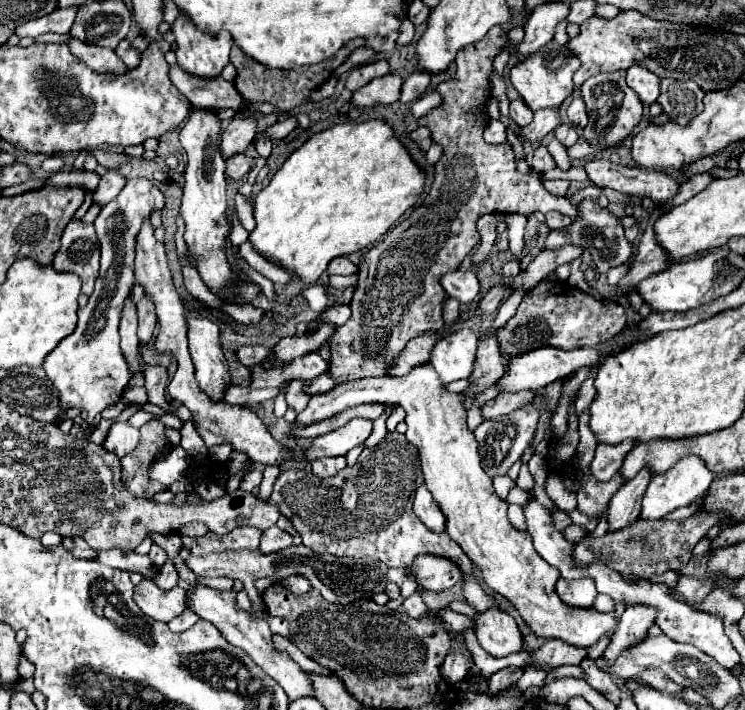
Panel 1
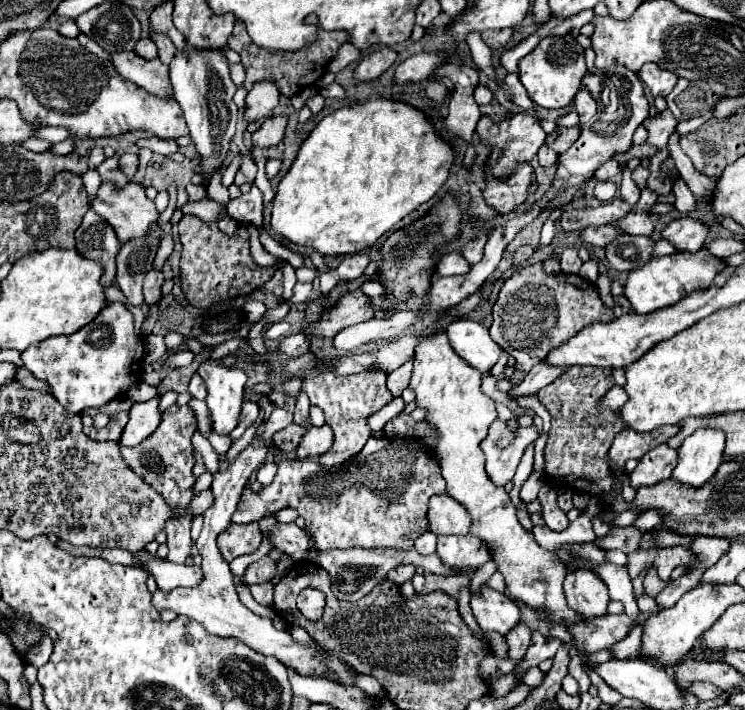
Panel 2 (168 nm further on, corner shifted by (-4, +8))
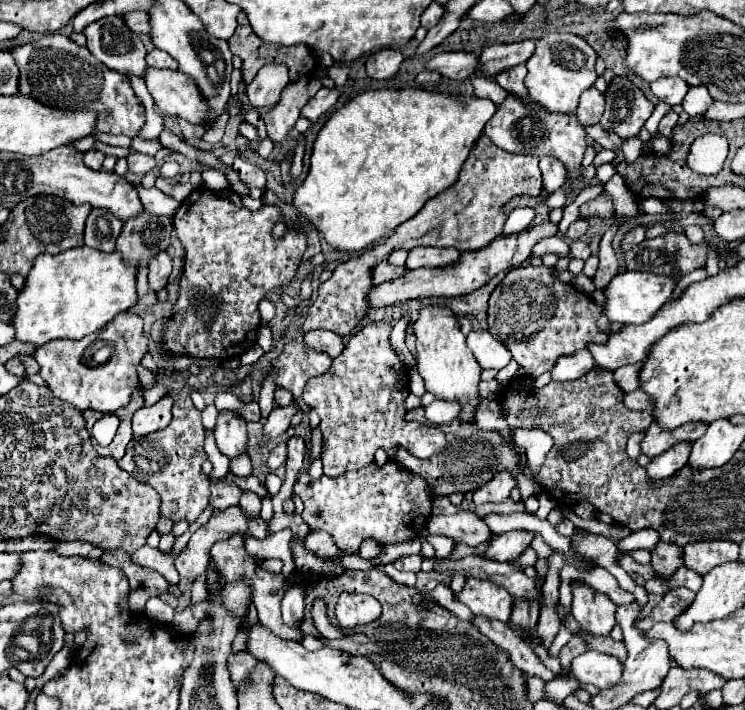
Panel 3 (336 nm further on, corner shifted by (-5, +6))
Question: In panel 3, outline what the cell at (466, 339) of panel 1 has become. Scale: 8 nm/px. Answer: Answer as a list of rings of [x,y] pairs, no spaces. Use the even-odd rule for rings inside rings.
[[[472,330],[468,334],[468,346],[474,352],[474,356],[482,368],[500,370],[512,360],[510,350],[500,340],[496,340],[490,332]]]

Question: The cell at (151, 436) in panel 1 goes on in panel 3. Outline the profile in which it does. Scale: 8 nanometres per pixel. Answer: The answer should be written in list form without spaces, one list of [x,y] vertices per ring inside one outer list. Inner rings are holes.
[[[186,398],[174,402],[174,418],[170,426],[142,438],[132,438],[118,466],[128,474],[132,474],[134,478],[138,478],[138,482],[152,486],[160,494],[162,516],[170,518],[172,522],[178,522],[182,518],[194,522],[204,512],[210,500],[210,488],[208,488],[210,480],[202,472],[204,460],[206,460],[206,452],[204,452],[202,414],[200,410],[194,408],[192,400]]]

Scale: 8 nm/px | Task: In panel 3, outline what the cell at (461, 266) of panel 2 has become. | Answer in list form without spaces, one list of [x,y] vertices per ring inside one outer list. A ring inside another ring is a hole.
[[[420,246],[420,248],[412,248],[408,252],[406,266],[410,270],[422,268],[422,266],[446,266],[446,264],[454,264],[454,260],[458,260],[458,256],[460,256],[460,252],[456,248]]]

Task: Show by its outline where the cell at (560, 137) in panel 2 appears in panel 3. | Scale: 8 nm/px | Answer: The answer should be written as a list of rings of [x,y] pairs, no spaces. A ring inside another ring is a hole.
[[[508,94],[508,98],[498,106],[494,118],[490,118],[490,122],[486,124],[484,134],[490,136],[490,140],[502,150],[508,150],[512,154],[530,154],[538,158],[554,156],[566,166],[572,178],[582,176],[580,168],[582,168],[584,152],[588,148],[588,140],[586,140],[588,134],[584,126],[578,122],[578,118],[572,114],[552,114],[542,106],[538,108],[532,106],[532,100],[520,100],[518,96]]]

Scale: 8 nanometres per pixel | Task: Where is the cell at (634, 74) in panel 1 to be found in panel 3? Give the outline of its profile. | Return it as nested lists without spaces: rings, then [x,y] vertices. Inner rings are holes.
[[[676,76],[674,78],[658,78],[656,82],[650,84],[650,88],[658,100],[668,102],[670,106],[682,104],[686,92],[690,90],[690,86],[686,82],[682,82],[682,78],[676,78]]]

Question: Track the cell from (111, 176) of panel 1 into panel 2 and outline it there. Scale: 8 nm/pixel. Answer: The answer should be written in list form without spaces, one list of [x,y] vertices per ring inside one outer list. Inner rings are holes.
[[[123,154],[123,156],[119,158],[119,166],[121,166],[121,172],[131,178],[131,176],[137,172],[137,166],[139,166],[137,154]]]

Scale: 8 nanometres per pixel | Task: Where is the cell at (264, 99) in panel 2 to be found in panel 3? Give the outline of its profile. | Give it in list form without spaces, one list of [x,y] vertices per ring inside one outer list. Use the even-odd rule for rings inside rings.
[[[266,64],[262,70],[258,70],[256,78],[248,84],[248,100],[254,108],[272,108],[286,84],[290,82],[288,78],[288,68],[284,64]]]

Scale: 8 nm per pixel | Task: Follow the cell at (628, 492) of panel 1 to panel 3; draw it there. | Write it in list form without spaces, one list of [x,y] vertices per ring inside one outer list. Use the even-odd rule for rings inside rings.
[[[678,442],[670,450],[666,450],[666,454],[652,458],[652,462],[646,466],[650,480],[664,480],[674,476],[688,462],[690,450],[692,450],[690,442]]]

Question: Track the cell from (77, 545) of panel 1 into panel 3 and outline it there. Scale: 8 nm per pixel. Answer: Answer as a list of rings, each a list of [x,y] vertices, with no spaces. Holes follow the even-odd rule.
[[[116,550],[116,566],[130,578],[130,614],[142,614],[144,612],[144,604],[148,602],[148,598],[152,596],[160,596],[160,594],[172,594],[172,596],[180,596],[178,586],[172,586],[164,580],[162,574],[158,574],[156,570],[148,570],[142,568],[138,564],[130,562],[130,556],[122,550]]]

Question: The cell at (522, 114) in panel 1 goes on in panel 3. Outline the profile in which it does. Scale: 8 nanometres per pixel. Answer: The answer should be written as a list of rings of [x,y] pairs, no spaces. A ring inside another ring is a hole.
[[[518,64],[518,66],[512,66],[508,70],[502,70],[494,76],[494,80],[504,88],[508,90],[510,94],[516,94],[520,98],[526,98],[526,86],[524,86],[524,78],[526,78],[526,66],[524,64]]]

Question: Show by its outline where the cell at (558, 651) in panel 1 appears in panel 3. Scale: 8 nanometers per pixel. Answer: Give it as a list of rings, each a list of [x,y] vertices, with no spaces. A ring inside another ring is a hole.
[[[674,588],[664,594],[664,598],[656,604],[656,608],[652,610],[652,614],[648,618],[634,622],[634,626],[644,632],[650,626],[654,626],[656,622],[672,622],[676,616],[682,614],[682,610],[686,610],[694,602],[694,598],[696,598],[696,594],[692,590]]]

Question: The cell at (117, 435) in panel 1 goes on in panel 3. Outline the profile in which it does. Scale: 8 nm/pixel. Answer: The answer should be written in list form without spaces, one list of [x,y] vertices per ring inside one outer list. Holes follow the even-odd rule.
[[[166,396],[162,398],[160,402],[152,404],[152,406],[144,406],[140,408],[134,418],[132,418],[132,432],[134,432],[134,438],[140,438],[140,436],[146,436],[150,432],[156,432],[156,430],[162,430],[170,424],[170,410],[172,410],[172,396]]]

